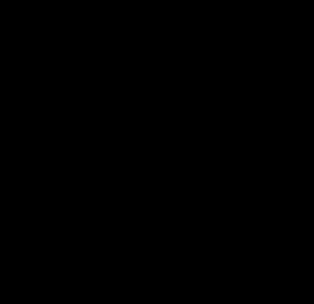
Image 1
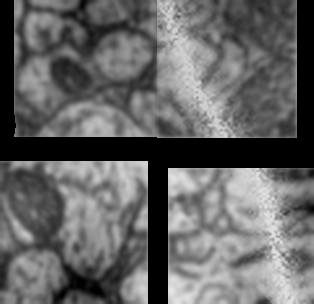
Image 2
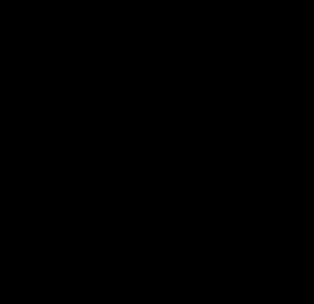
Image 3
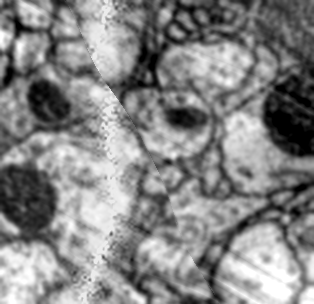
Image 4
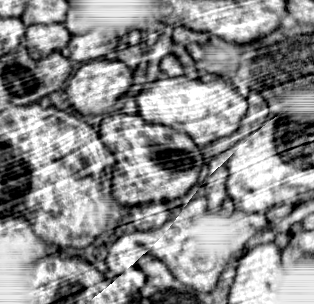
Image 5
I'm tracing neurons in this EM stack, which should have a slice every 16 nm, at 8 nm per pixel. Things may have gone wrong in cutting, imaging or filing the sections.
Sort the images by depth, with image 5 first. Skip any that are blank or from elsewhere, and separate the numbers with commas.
5, 4, 2

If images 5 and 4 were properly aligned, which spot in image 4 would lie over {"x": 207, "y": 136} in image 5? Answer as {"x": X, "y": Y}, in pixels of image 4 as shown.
{"x": 215, "y": 91}

